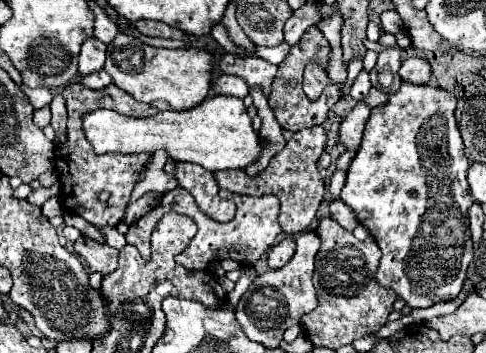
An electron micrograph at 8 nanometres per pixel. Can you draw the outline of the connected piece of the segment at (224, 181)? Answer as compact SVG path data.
M321 125L303 129L303 131L293 133L293 137L283 147L283 151L271 159L269 167L259 177L245 177L245 171L241 171L241 169L227 169L227 173L215 173L215 177L217 177L221 189L227 189L237 195L251 195L251 197L275 195L275 197L279 197L281 229L289 235L297 235L309 227L309 223L313 221L313 217L319 209L319 203L325 195L325 185L317 171L317 159L325 151L325 141L327 141L327 135Z

